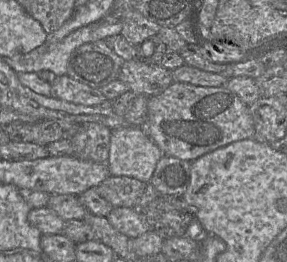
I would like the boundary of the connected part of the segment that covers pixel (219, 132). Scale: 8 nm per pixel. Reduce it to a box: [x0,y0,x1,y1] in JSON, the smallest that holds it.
[145,82,254,161]

